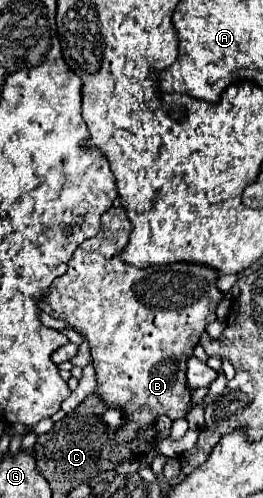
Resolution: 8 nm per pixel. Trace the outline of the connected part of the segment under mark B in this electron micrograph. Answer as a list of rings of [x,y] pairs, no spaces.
[[[110,208],[102,216],[102,230],[78,246],[74,258],[68,262],[64,276],[54,280],[44,300],[50,306],[54,318],[66,320],[74,330],[82,332],[90,342],[92,364],[96,368],[96,392],[108,404],[108,408],[120,408],[128,418],[128,434],[120,442],[132,440],[142,428],[150,426],[160,414],[172,420],[186,416],[190,404],[190,390],[186,386],[186,360],[192,356],[192,348],[200,342],[208,322],[216,320],[216,306],[222,302],[222,292],[216,286],[218,272],[204,264],[174,262],[164,266],[134,268],[120,260],[126,242],[132,232],[124,208]]]

